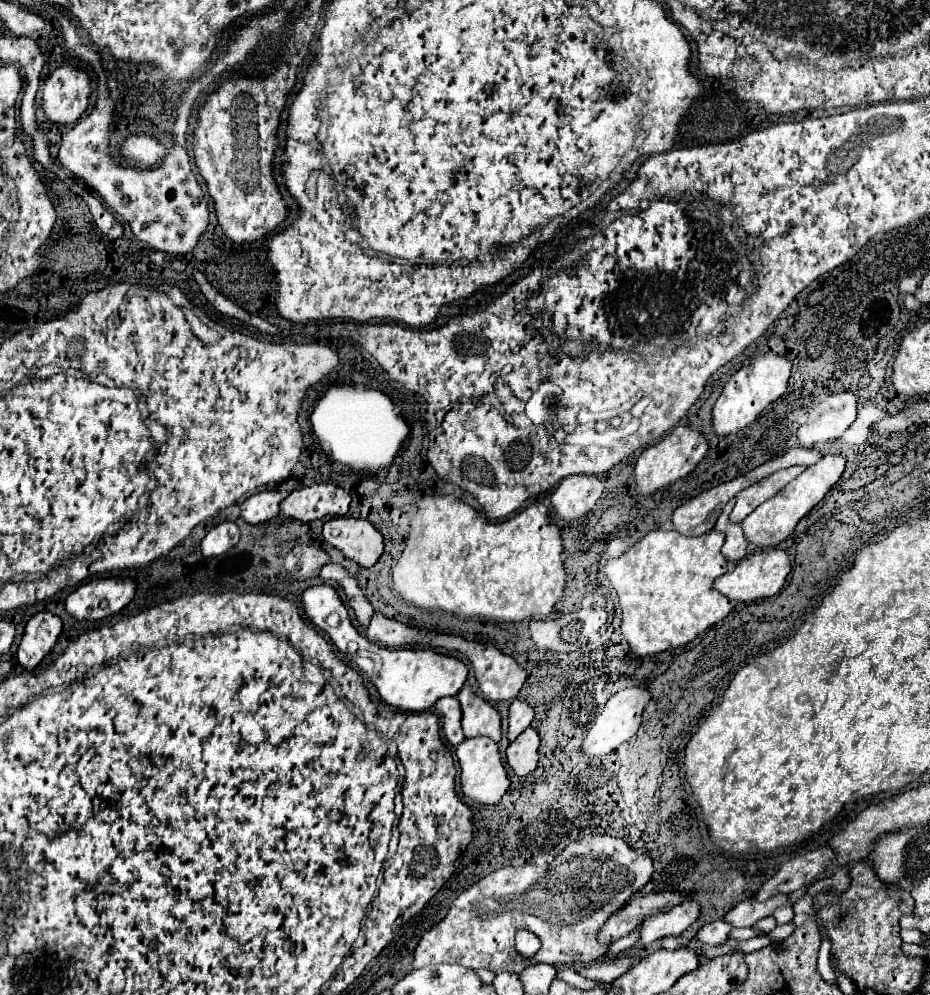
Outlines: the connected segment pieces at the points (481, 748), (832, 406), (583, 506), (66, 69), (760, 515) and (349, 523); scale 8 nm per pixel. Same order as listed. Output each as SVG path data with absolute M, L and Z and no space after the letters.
M489 737L465 739L461 745L455 747L455 755L457 755L459 767L461 767L461 791L463 791L463 795L471 801L477 801L477 803L495 805L511 785L507 771L501 763L501 755L497 751L497 743L491 741Z
M845 391L845 393L829 395L825 401L817 403L817 405L809 411L807 423L799 427L799 445L801 445L801 447L813 447L815 443L827 443L827 441L839 439L839 437L849 429L849 425L855 421L855 417L857 417L855 401L857 401L857 397L855 397L851 391Z
M571 475L559 483L555 493L551 495L551 503L559 517L573 521L589 513L601 495L603 495L603 481L599 477Z
M61 65L45 81L43 111L55 123L75 123L87 109L91 97L91 75L83 67Z
M825 455L821 457L821 461L817 461L817 465L807 467L801 475L797 475L791 483L787 483L777 495L761 503L753 513L749 513L743 519L743 531L747 541L755 547L777 547L781 541L785 541L793 533L797 521L805 517L825 497L825 493L839 481L843 469L845 469L845 459L841 455Z
M331 519L323 525L323 539L361 567L375 565L383 553L383 535L365 519Z

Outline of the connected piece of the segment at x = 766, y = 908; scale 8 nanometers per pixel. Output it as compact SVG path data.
M775 895L765 903L753 903L751 899L747 899L747 901L739 903L735 909L731 909L723 917L723 921L729 921L729 925L733 925L733 927L751 927L755 921L771 915L773 909L781 907L781 905L789 905L787 895Z

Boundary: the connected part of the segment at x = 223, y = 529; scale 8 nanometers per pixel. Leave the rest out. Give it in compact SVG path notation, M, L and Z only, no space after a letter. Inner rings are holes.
M231 521L215 525L201 541L201 551L205 557L217 557L227 553L239 541L239 527Z

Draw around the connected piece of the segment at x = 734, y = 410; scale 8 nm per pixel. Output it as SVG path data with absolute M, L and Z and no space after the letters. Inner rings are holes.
M767 353L757 359L753 359L749 365L743 365L739 371L731 375L731 379L723 385L723 391L713 407L713 431L719 435L737 433L739 429L747 427L757 419L757 415L775 399L779 399L785 389L791 375L791 361L783 355Z

